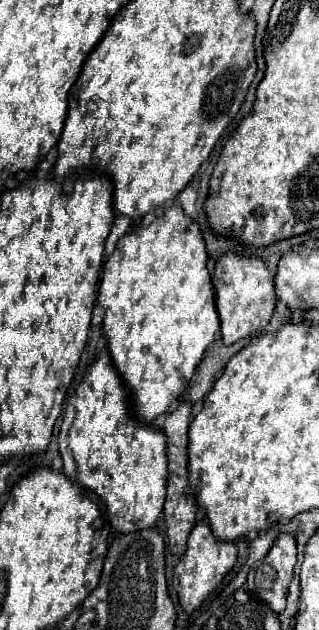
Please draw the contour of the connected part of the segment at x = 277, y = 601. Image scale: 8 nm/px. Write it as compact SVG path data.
M279 535L267 557L249 569L247 589L263 599L275 613L281 613L285 609L287 587L291 583L295 563L295 539L291 535Z

